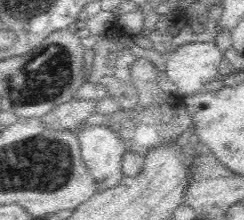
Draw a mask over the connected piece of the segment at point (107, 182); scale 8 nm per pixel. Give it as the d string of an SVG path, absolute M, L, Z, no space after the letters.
M87 127L78 134L81 159L97 186L97 191L116 186L124 177L123 158L126 154L118 133L106 127Z

